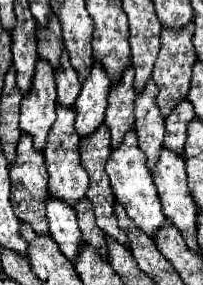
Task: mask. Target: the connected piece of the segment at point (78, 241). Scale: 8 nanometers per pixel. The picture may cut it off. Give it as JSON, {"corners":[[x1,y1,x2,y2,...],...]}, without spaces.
{"corners":[[50,197,46,205,46,215,50,221,50,237,58,243,60,251,74,263,84,245,74,209,64,201]]}

